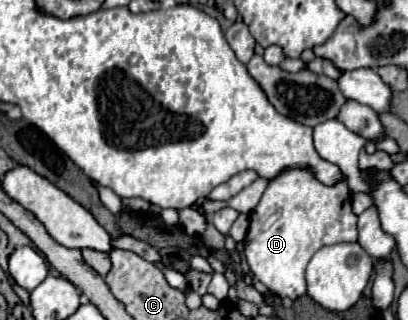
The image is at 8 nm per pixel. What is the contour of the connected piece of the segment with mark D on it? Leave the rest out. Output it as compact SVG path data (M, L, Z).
M290 168L282 176L274 178L268 188L264 190L258 206L250 212L250 226L244 238L244 256L250 266L252 276L268 286L274 294L280 298L300 298L306 294L306 280L304 270L310 258L316 250L322 246L338 244L338 242L356 242L358 230L356 230L358 216L352 212L352 194L344 178L336 182L334 186L326 186L308 168Z

